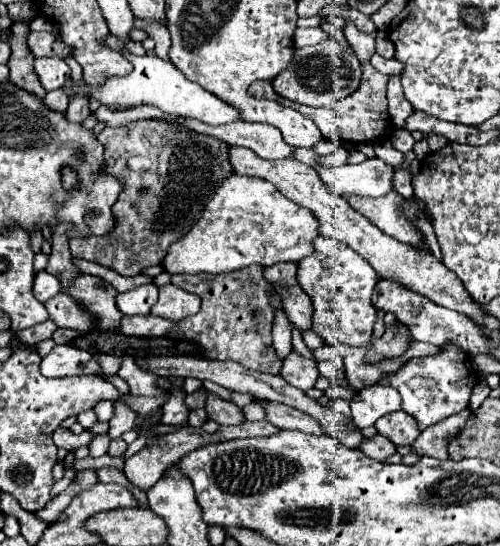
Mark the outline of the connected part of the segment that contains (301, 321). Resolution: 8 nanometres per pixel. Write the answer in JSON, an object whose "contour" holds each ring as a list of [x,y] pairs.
{"contour":[[[276,263],[274,267],[266,267],[264,275],[278,289],[290,325],[300,333],[304,333],[312,329],[314,307],[312,307],[312,299],[302,291],[298,283],[296,271],[298,271],[298,263]]]}

